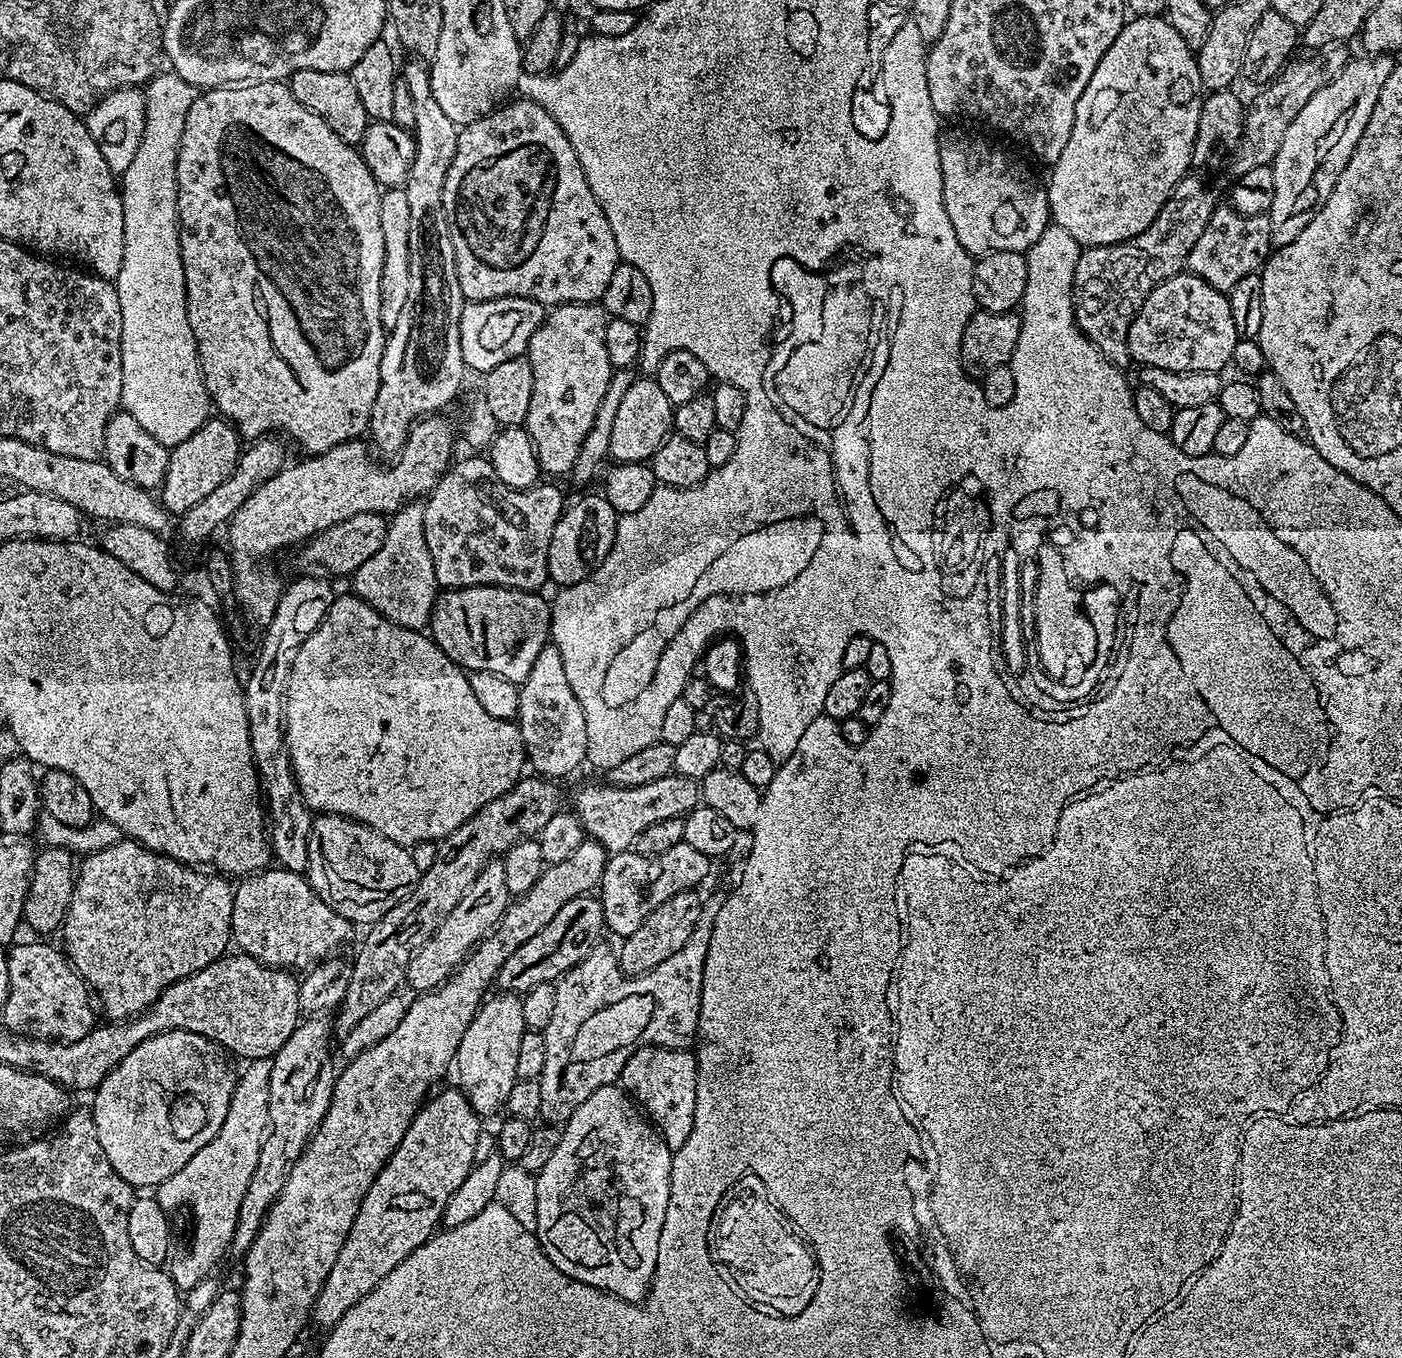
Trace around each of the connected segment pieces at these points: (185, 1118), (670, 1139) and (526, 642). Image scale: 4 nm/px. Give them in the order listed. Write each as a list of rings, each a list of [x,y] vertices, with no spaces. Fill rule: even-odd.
[[[186,1030],[159,1032],[157,1036],[151,1036],[149,1040],[142,1042],[134,1050],[130,1050],[130,1054],[126,1054],[126,1058],[122,1058],[120,1065],[100,1083],[99,1088],[95,1089],[94,1097],[96,1096],[96,1101],[90,1105],[90,1111],[98,1134],[98,1142],[102,1142],[102,1150],[106,1154],[112,1169],[126,1183],[133,1186],[139,1186],[139,1184],[159,1186],[166,1178],[170,1178],[170,1174],[178,1174],[178,1170],[182,1170],[182,1166],[186,1166],[186,1162],[190,1162],[190,1158],[194,1158],[194,1154],[198,1154],[198,1150],[202,1150],[202,1146],[206,1146],[206,1142],[210,1142],[210,1138],[214,1138],[214,1134],[218,1134],[218,1130],[222,1126],[222,1118],[226,1118],[226,1110],[230,1106],[234,1083],[233,1073],[228,1073],[223,1058],[225,1059],[205,1036],[199,1036]]]
[[[651,1042],[637,1046],[633,1048],[626,1066],[622,1066],[618,1084],[639,1105],[643,1115],[659,1132],[668,1148],[675,1150],[682,1146],[682,1142],[686,1142],[694,1124],[694,1106],[696,1105],[696,1058],[691,1051],[683,1048],[666,1048]]]
[[[483,584],[441,591],[432,604],[430,635],[445,656],[468,672],[490,670],[519,686],[523,684],[534,658],[549,643],[552,609],[539,591],[499,588]]]

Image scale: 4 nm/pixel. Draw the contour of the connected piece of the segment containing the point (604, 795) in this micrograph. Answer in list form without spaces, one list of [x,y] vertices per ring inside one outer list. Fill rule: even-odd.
[[[677,774],[662,776],[656,781],[646,782],[645,785],[634,785],[630,787],[616,787],[609,782],[602,784],[588,784],[576,796],[576,805],[574,811],[580,818],[580,824],[584,827],[585,833],[591,839],[596,840],[602,845],[605,852],[615,854],[618,852],[629,851],[634,842],[634,838],[638,838],[638,834],[642,834],[642,830],[646,830],[646,826],[654,826],[654,822],[662,822],[662,818],[674,818],[675,816],[684,816],[697,807],[698,804],[698,784],[695,779]]]

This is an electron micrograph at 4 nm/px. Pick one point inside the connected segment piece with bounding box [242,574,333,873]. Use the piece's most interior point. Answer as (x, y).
(299, 610)

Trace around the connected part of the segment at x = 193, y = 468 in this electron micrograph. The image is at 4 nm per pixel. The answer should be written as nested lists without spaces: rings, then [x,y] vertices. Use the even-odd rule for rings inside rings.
[[[223,418],[205,420],[197,432],[186,438],[186,442],[169,451],[168,473],[158,489],[160,503],[170,514],[183,514],[190,510],[194,502],[206,498],[206,494],[211,494],[215,488],[222,486],[222,482],[226,482],[226,478],[230,478],[241,451],[242,437],[229,421]]]

